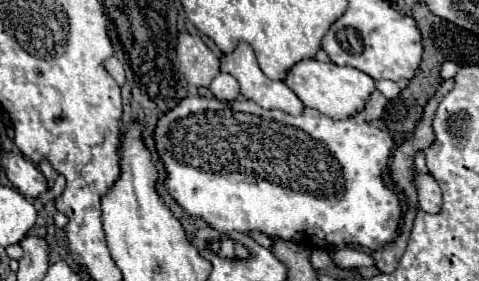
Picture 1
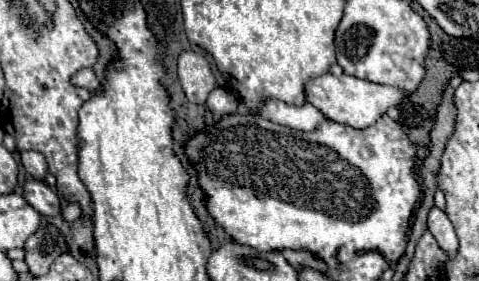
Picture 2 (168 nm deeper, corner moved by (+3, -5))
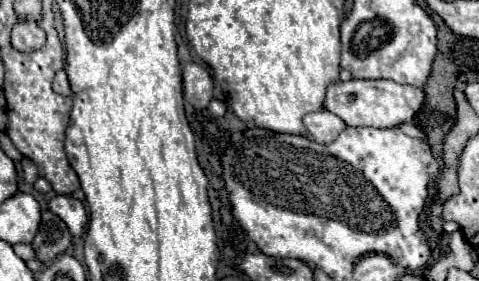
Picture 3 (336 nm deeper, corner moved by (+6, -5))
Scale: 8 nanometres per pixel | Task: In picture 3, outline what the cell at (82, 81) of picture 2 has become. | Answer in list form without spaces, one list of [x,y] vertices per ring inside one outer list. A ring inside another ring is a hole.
[[[64,69],[56,73],[56,77],[52,81],[52,89],[58,95],[70,95],[70,83],[68,83],[68,77],[66,77],[66,71]]]

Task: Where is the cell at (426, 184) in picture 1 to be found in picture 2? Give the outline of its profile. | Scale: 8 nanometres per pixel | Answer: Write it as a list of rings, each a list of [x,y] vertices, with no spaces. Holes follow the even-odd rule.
[[[433,205],[427,215],[427,227],[435,235],[439,247],[443,247],[451,255],[457,251],[457,237],[455,237],[453,225],[451,225],[449,217],[445,215],[445,211],[441,211],[439,207]]]

